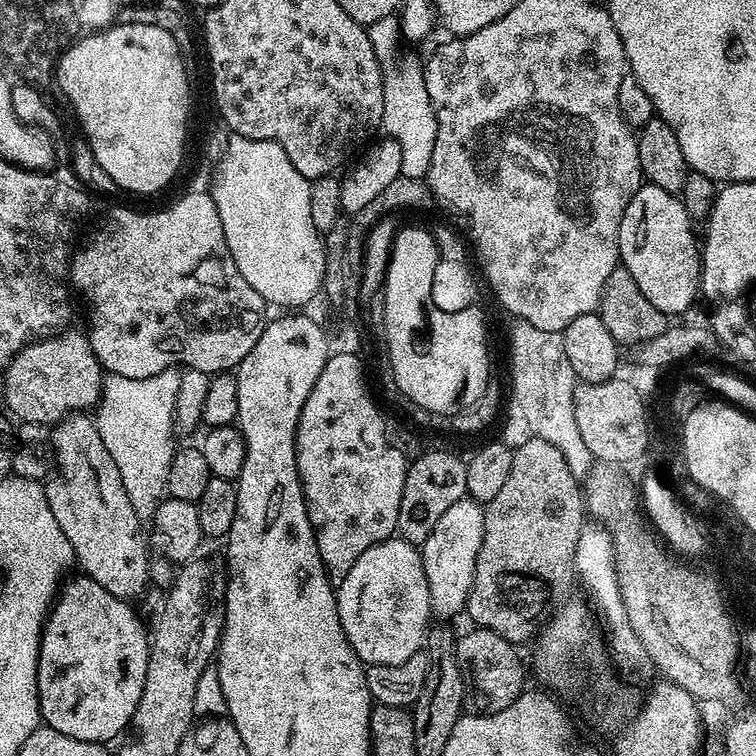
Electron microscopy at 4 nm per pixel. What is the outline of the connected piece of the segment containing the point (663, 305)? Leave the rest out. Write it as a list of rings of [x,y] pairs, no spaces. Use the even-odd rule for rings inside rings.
[[[647,182],[641,183],[634,198],[630,198],[630,206],[626,206],[626,214],[622,214],[622,226],[618,230],[620,264],[633,276],[634,282],[638,282],[647,300],[669,318],[679,317],[698,300],[702,248],[698,243],[697,233],[695,236],[692,228],[694,222],[688,217],[686,206],[680,201],[679,195]]]

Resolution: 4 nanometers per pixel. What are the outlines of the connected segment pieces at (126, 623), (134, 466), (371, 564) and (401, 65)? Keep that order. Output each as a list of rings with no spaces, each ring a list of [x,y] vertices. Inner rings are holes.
[[[76,574],[73,580],[65,579],[58,595],[49,611],[48,618],[44,622],[44,630],[40,633],[40,653],[38,654],[38,666],[36,667],[36,685],[38,686],[38,698],[40,699],[40,719],[45,725],[58,734],[66,734],[70,738],[78,738],[86,742],[94,742],[103,745],[104,740],[112,740],[120,731],[127,729],[132,722],[132,715],[138,706],[138,698],[142,698],[142,686],[146,682],[146,670],[148,669],[148,645],[149,633],[144,632],[144,624],[136,617],[136,612],[127,600],[114,598],[110,590],[102,590],[98,582],[83,574]]]
[[[179,367],[164,368],[155,372],[150,378],[122,378],[105,375],[104,385],[100,387],[100,402],[94,409],[94,419],[98,426],[98,435],[110,450],[110,458],[114,458],[114,466],[118,466],[118,474],[122,474],[122,486],[126,486],[126,495],[130,497],[130,506],[141,518],[151,521],[156,507],[165,499],[170,474],[170,462],[174,451],[172,432],[176,427],[176,403],[178,402],[178,386],[182,375]]]
[[[389,538],[370,546],[358,562],[350,566],[350,574],[335,585],[338,618],[356,657],[365,665],[398,666],[406,658],[414,658],[416,652],[425,647],[425,637],[430,629],[428,619],[434,613],[430,606],[430,586],[426,582],[426,570],[422,566],[420,548],[399,538]]]
[[[408,56],[397,62],[393,68],[384,68],[384,122],[383,131],[398,142],[402,150],[400,175],[412,179],[428,175],[430,158],[434,154],[436,119],[430,94],[426,94],[426,82],[421,61]],[[386,130],[386,131],[385,131]]]

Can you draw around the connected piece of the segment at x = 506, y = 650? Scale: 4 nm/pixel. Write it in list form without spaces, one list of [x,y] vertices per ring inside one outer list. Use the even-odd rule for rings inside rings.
[[[472,626],[469,629],[456,641],[457,664],[464,680],[463,707],[472,714],[506,710],[526,688],[524,664],[516,653],[519,652],[517,645],[485,628]]]

